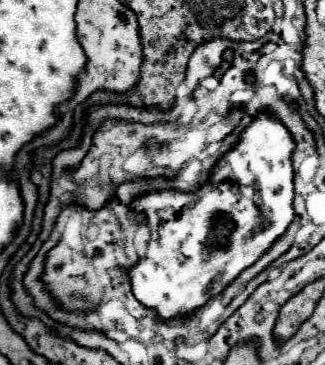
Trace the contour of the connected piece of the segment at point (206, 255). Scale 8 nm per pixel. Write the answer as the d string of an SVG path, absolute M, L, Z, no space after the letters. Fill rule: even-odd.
M259 114L259 116L243 130L243 134L241 134L241 138L239 138L239 144L221 158L221 162L215 166L211 178L207 180L207 184L203 184L197 192L163 190L163 192L147 194L147 196L143 196L143 198L139 198L139 200L133 202L133 208L135 208L137 212L145 212L145 214L147 214L147 226L151 228L151 236L153 236L153 240L155 240L155 244L153 244L153 256L143 256L143 258L139 260L139 264L129 270L131 284L133 284L133 294L139 298L139 302L141 302L143 306L157 310L157 314L159 314L161 318L165 318L165 320L167 320L167 318L175 318L175 316L183 316L183 314L187 314L187 312L203 306L211 296L223 292L247 266L251 266L253 262L257 262L259 256L273 246L273 242L287 230L287 226L291 224L291 220L293 220L293 216L295 216L295 214L293 214L293 204L291 204L291 202L293 202L293 166L291 166L291 152L293 152L293 150L295 150L295 142L293 142L291 134L287 132L287 128L285 128L279 120L271 118L269 114ZM211 216L231 216L231 220L235 220L235 232L231 232L231 240L227 240L227 248L223 248L223 252L207 252L207 250L203 250L203 240L207 240L207 232L211 232Z

